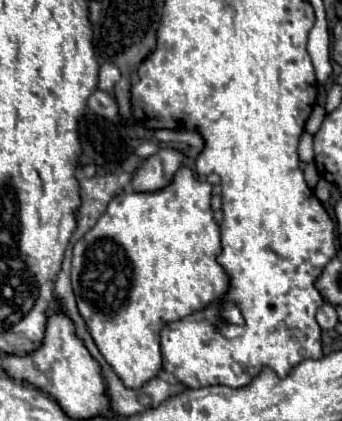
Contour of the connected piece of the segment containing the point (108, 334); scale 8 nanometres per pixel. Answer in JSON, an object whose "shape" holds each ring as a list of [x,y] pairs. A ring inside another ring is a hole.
{"shape":[[[180,167],[172,181],[154,193],[124,191],[116,195],[98,223],[74,245],[72,287],[78,309],[112,369],[126,387],[138,389],[162,369],[160,329],[168,321],[182,319],[204,309],[228,289],[228,275],[218,265],[220,229],[210,205],[212,185],[198,181],[190,167]]]}

